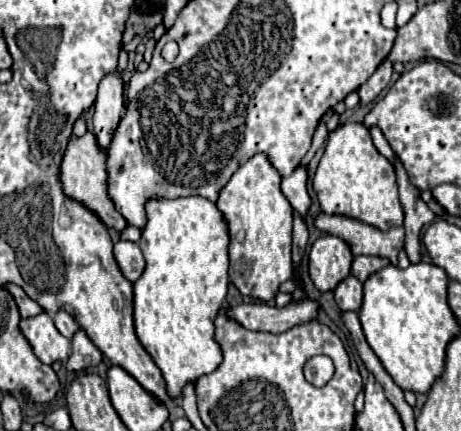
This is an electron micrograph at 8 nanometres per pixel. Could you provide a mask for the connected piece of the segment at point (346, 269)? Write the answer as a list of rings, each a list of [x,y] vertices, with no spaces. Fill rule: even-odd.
[[[321,236],[309,252],[309,276],[317,290],[335,290],[341,280],[351,274],[353,252],[347,242],[337,236]]]

